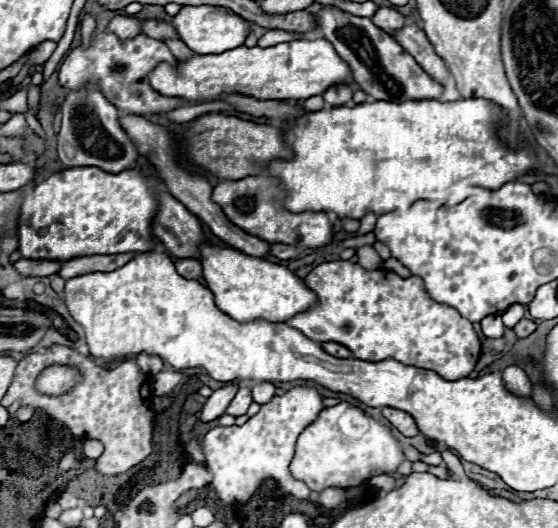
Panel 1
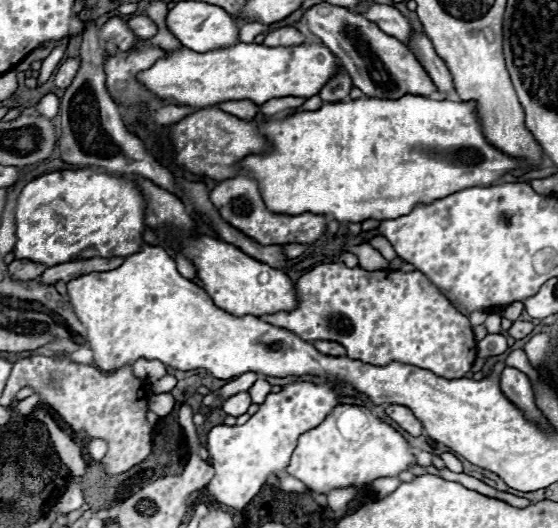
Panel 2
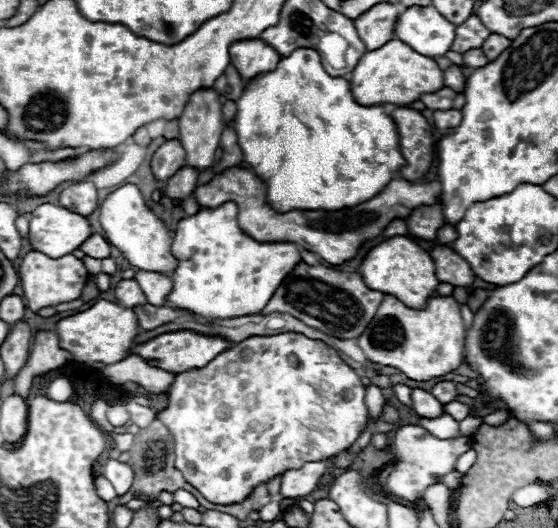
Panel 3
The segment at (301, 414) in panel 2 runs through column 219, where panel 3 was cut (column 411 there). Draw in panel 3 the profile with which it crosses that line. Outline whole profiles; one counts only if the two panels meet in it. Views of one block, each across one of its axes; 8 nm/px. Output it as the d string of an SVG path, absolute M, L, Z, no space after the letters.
M402 426L392 434L390 452L396 454L396 470L388 476L386 490L398 498L404 498L408 502L416 502L422 498L424 490L432 484L436 484L442 476L456 470L456 460L472 448L472 440L466 436L440 440L426 432L422 426Z

